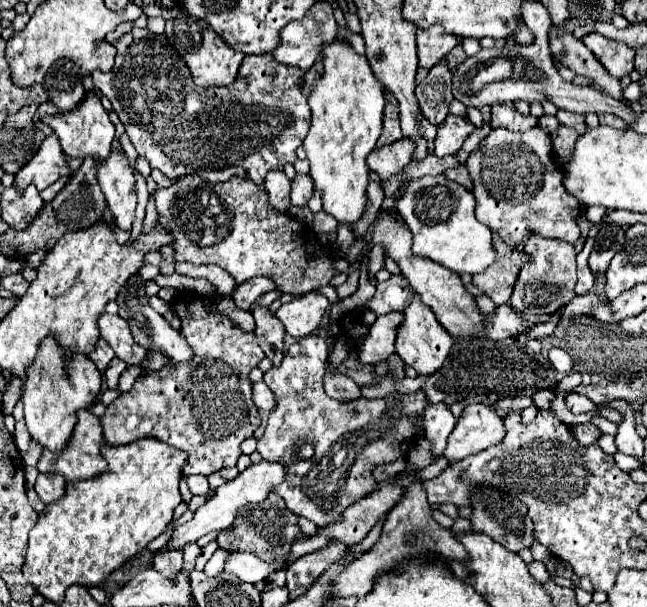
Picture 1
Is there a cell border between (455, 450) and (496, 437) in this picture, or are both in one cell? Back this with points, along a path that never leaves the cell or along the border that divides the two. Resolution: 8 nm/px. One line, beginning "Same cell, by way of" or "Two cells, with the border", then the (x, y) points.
Same cell, by way of (475, 436)

